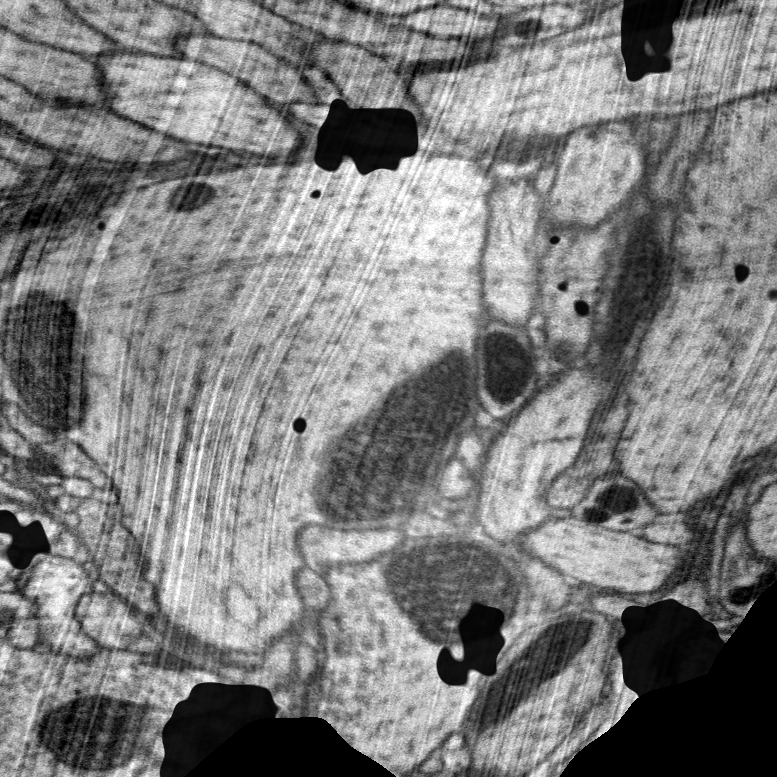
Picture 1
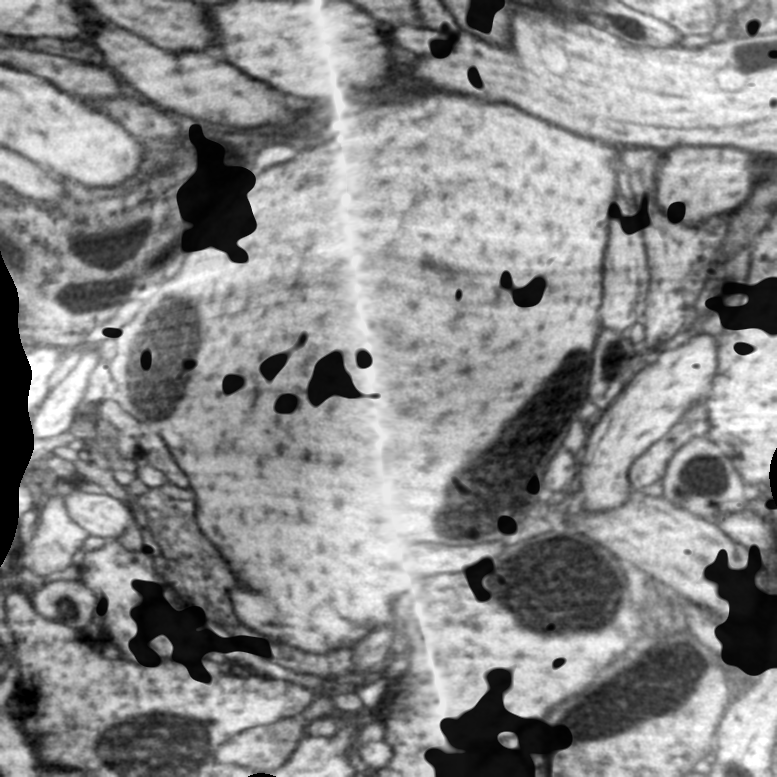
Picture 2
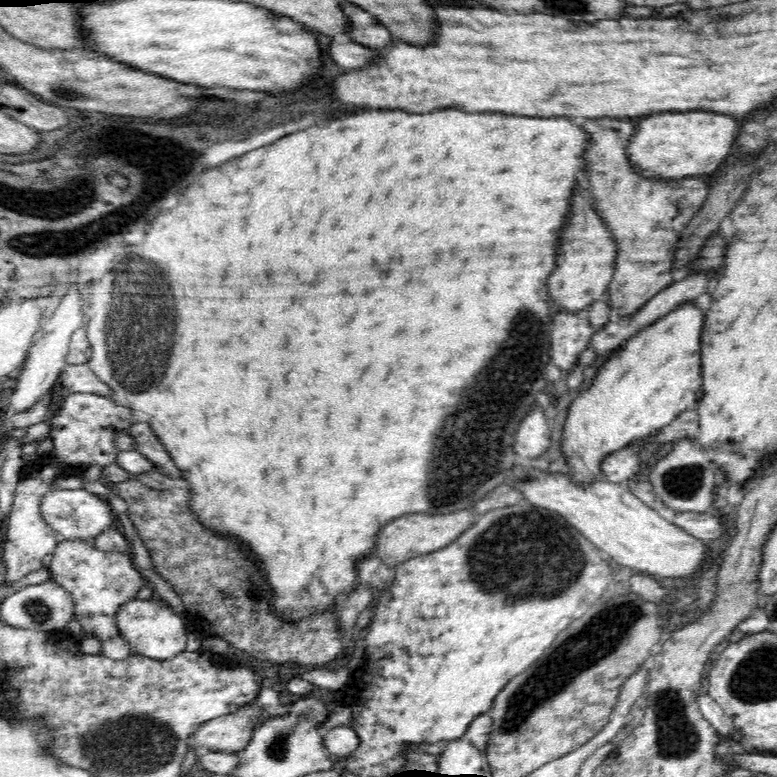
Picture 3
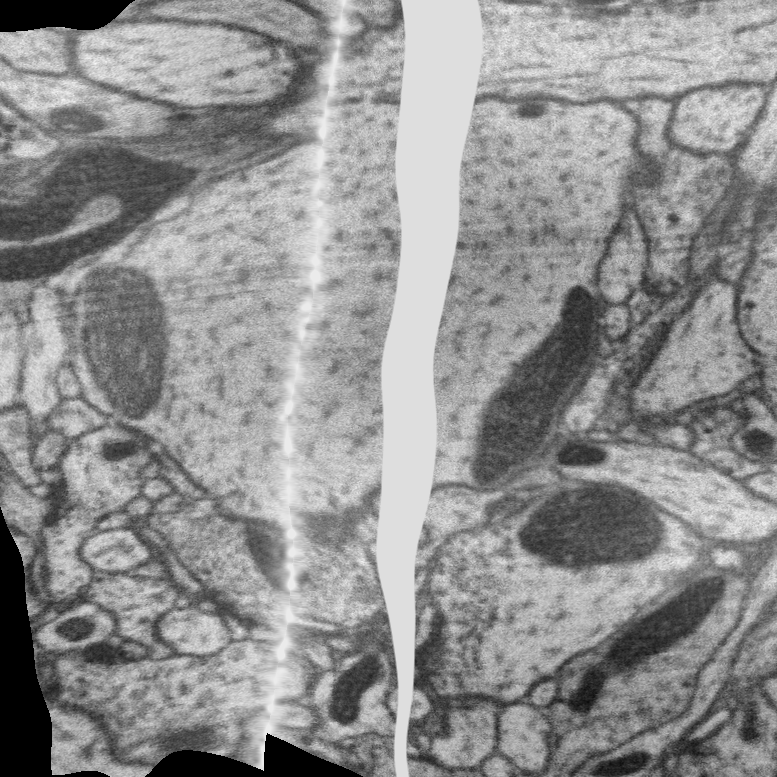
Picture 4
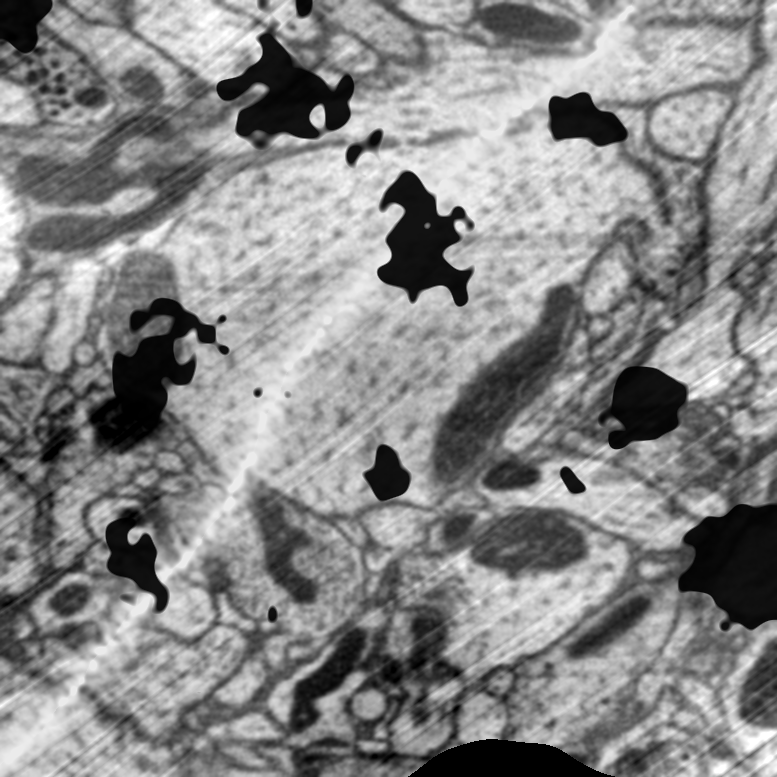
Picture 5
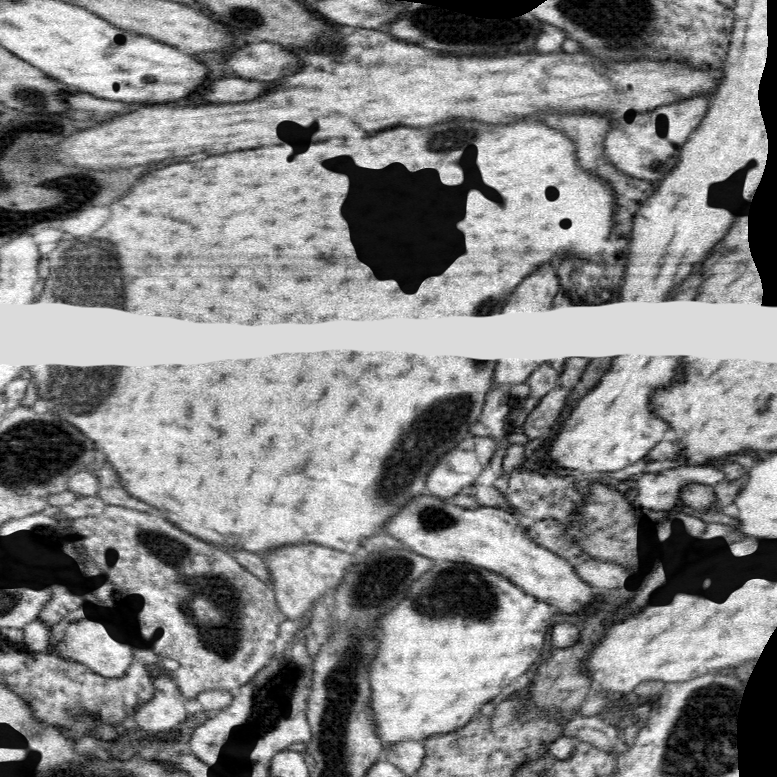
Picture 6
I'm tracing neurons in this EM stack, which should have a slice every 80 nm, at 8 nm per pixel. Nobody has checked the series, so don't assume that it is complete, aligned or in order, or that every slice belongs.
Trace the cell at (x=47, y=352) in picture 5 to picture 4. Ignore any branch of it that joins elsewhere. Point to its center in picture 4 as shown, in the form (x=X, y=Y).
(x=40, y=389)

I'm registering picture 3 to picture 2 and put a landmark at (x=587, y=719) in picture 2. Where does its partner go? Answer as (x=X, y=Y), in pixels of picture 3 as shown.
(x=529, y=696)

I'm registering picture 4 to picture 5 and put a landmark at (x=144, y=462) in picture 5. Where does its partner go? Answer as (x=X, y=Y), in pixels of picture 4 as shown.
(x=138, y=492)

